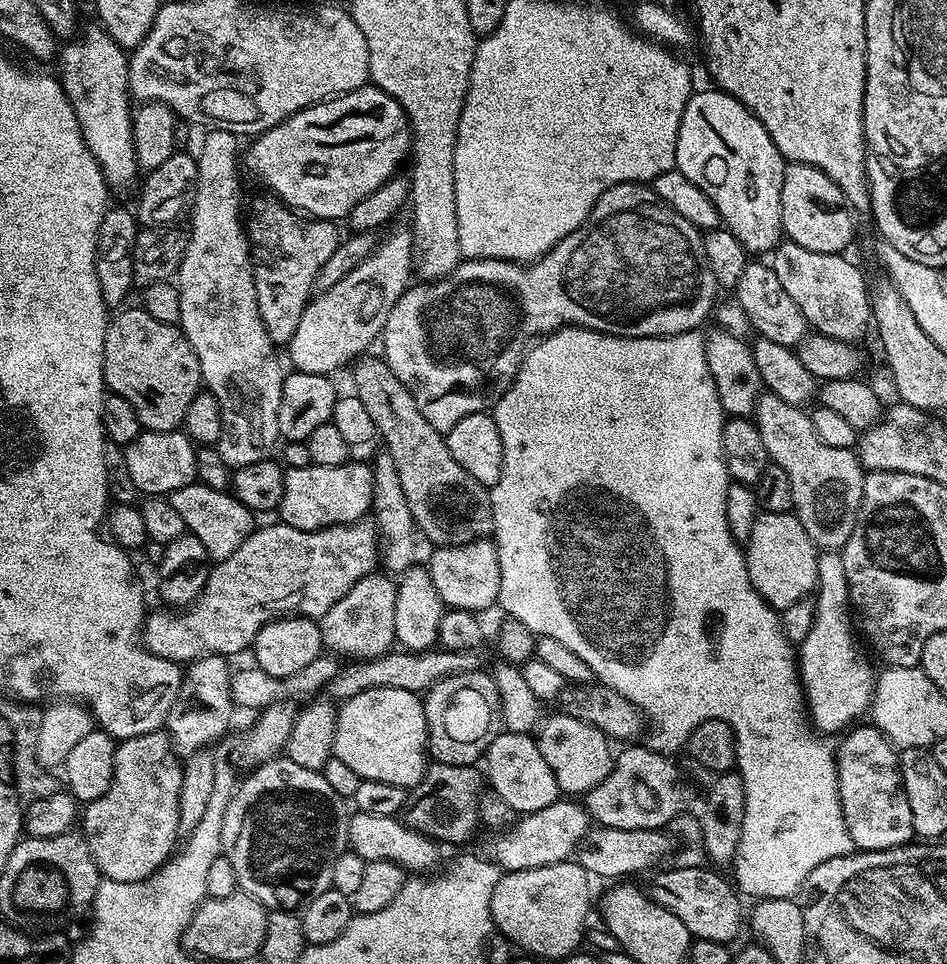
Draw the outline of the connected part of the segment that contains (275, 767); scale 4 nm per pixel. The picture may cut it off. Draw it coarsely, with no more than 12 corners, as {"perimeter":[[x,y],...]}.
{"perimeter":[[323,771],[239,781],[222,854],[239,891],[296,912],[332,887],[349,809]]}

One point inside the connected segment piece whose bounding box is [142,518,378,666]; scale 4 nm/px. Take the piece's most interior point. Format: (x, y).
(279, 571)

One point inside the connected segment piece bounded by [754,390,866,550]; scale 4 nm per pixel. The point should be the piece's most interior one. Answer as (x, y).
(827, 481)

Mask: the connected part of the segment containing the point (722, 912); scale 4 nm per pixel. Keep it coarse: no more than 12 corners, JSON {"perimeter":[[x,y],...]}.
{"perimeter":[[708,866],[657,871],[648,897],[698,940],[733,943],[737,889]]}

